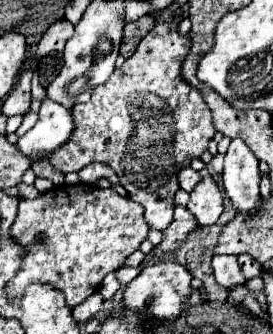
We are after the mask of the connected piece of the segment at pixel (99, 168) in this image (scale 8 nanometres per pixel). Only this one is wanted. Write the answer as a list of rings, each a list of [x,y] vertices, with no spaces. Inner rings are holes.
[[[92,162],[92,164],[84,166],[84,170],[80,170],[78,176],[80,176],[80,180],[82,180],[84,184],[96,184],[98,178],[108,178],[112,184],[118,184],[116,172],[114,172],[110,166],[102,164],[102,162]]]

